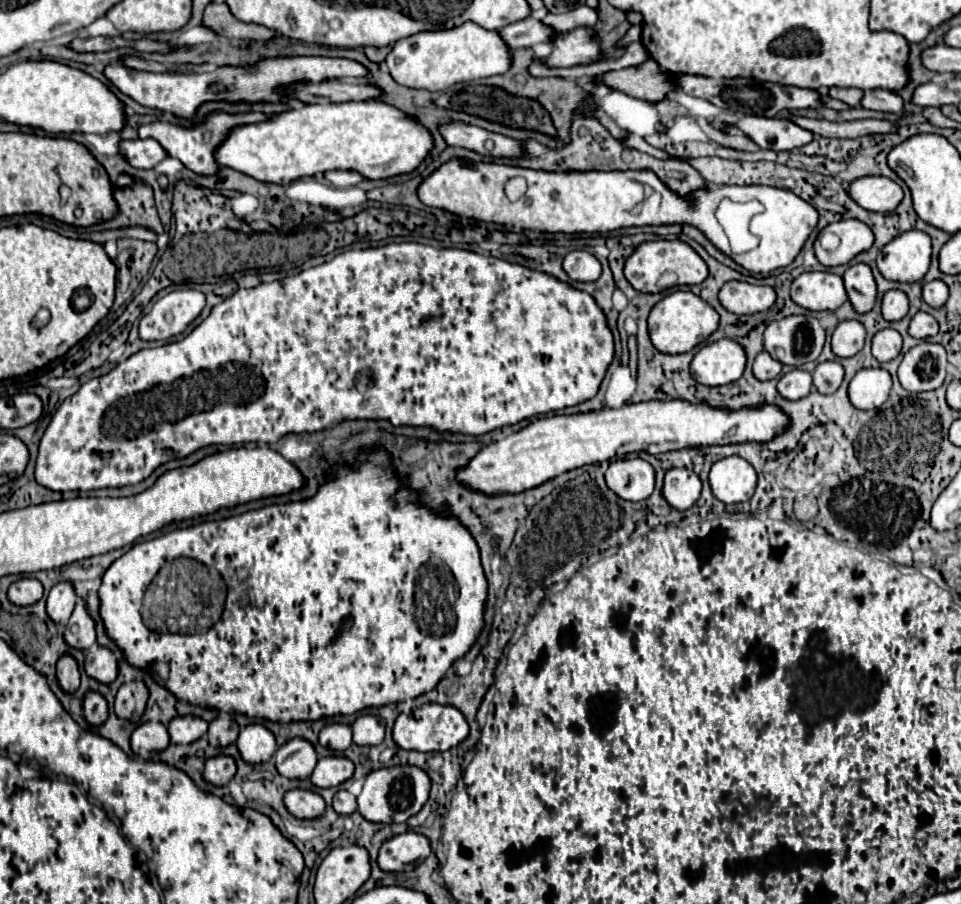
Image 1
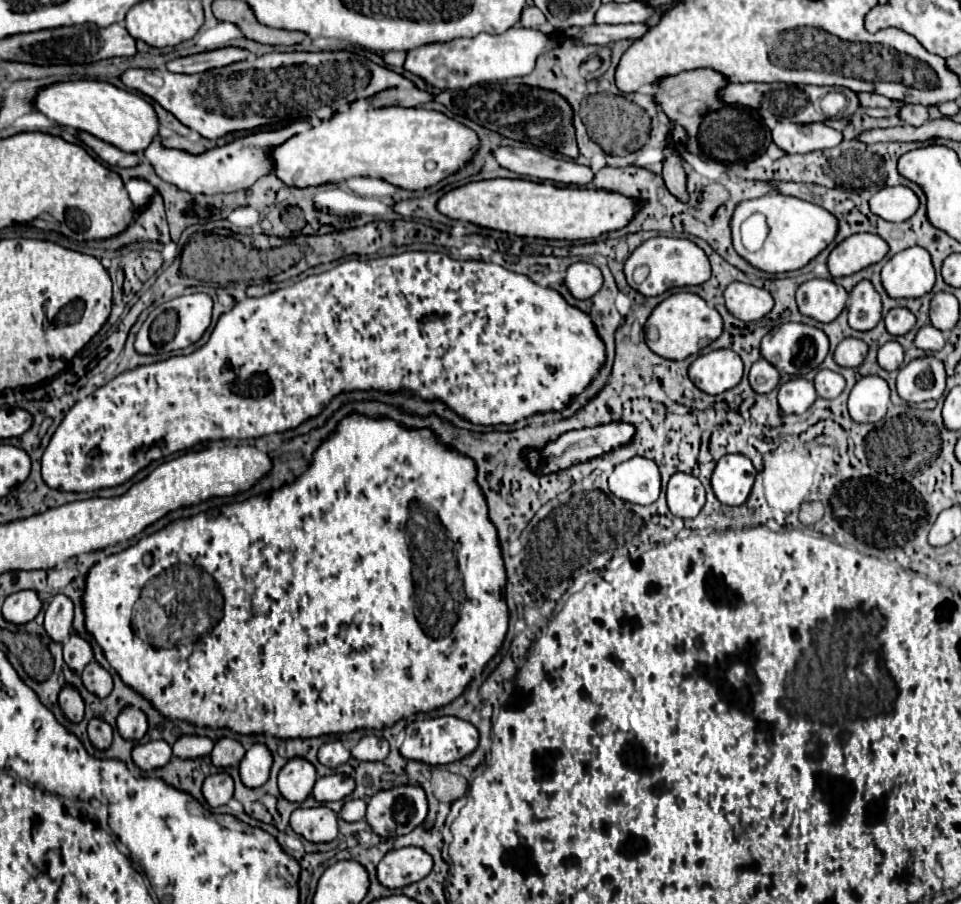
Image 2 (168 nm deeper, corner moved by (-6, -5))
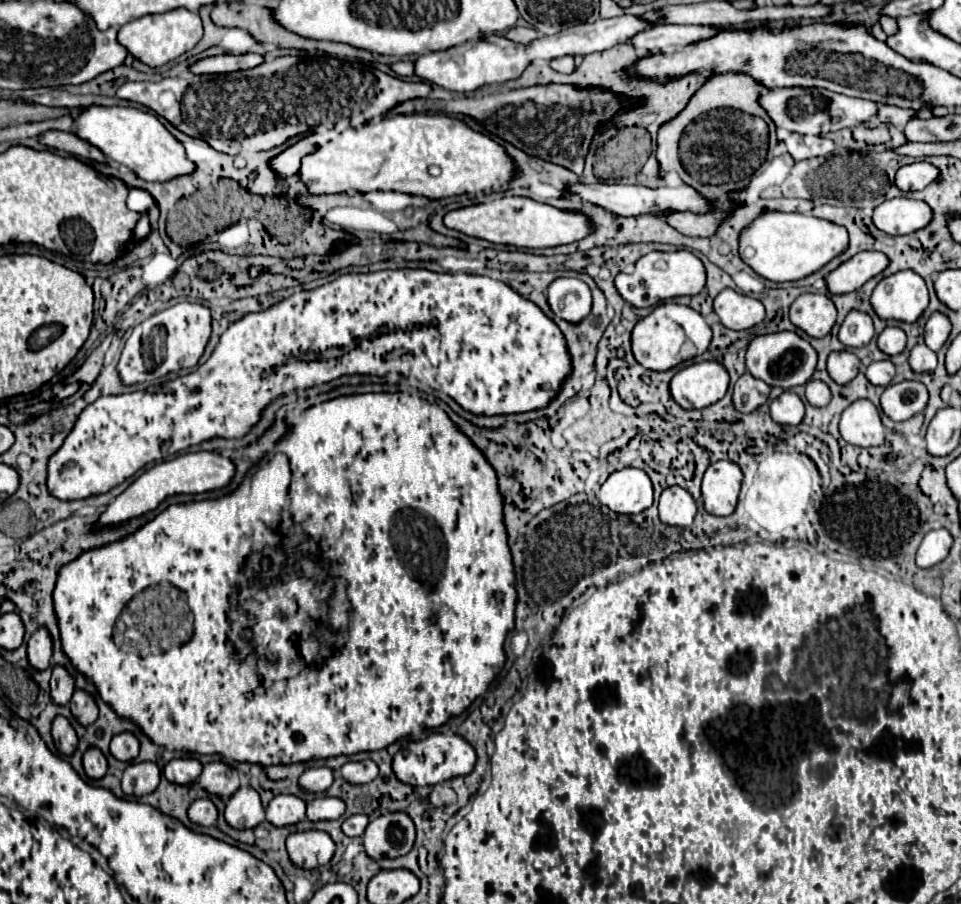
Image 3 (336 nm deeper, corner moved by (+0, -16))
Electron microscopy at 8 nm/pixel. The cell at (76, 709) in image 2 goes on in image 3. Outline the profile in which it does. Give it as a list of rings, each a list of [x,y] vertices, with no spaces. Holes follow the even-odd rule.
[[[64,716],[54,718],[54,722],[52,722],[52,738],[56,742],[56,748],[62,754],[70,756],[76,750],[78,736],[76,736],[76,732],[74,732],[74,728],[72,728],[68,718],[64,718]]]

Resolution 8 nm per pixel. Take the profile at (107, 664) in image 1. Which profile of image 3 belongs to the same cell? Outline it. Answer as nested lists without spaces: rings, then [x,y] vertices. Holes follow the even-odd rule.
[[[76,690],[72,700],[70,700],[70,710],[72,714],[78,718],[78,722],[82,726],[88,726],[96,720],[98,716],[98,706],[96,706],[96,700],[90,692],[86,690]]]

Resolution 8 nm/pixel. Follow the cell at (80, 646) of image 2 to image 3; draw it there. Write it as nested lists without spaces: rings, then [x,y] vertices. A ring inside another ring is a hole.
[[[60,664],[54,666],[52,680],[50,680],[50,694],[56,704],[68,704],[74,692],[74,676]]]

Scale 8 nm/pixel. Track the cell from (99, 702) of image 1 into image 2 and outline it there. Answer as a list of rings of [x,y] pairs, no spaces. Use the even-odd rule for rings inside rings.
[[[92,719],[88,723],[88,737],[96,749],[104,751],[112,745],[112,727],[102,719]]]

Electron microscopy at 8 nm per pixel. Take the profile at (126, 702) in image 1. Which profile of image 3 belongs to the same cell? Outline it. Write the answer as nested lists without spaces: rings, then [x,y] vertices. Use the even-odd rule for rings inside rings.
[[[122,732],[122,734],[116,734],[110,742],[110,752],[114,758],[118,760],[124,760],[124,762],[130,762],[138,756],[138,750],[140,750],[140,742],[138,738],[132,734],[132,732]]]

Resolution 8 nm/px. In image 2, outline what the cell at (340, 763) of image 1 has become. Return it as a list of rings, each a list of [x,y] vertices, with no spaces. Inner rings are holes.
[[[334,773],[328,777],[320,777],[314,785],[314,799],[320,803],[328,803],[328,801],[340,801],[344,797],[348,797],[354,791],[354,779],[342,773]]]

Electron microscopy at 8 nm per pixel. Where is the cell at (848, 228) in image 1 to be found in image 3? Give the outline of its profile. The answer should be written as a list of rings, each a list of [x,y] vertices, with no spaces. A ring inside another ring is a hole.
[[[858,252],[828,274],[826,286],[830,294],[848,294],[858,290],[870,278],[878,276],[886,266],[888,258],[882,252]]]

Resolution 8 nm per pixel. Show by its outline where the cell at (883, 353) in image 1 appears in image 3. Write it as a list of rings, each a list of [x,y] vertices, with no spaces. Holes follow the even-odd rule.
[[[880,360],[880,362],[872,362],[868,368],[866,368],[866,378],[872,382],[872,384],[878,384],[878,386],[888,386],[894,378],[894,364],[890,360]]]

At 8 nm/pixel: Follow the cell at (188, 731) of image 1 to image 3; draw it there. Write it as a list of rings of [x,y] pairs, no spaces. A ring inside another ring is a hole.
[[[174,758],[164,766],[164,776],[176,784],[194,782],[202,772],[202,764],[196,758]]]

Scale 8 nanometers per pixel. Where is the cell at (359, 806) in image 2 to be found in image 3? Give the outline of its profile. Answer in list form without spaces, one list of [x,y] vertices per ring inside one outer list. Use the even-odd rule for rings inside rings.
[[[354,814],[354,816],[350,816],[350,818],[344,820],[342,832],[344,832],[346,836],[362,836],[366,824],[368,824],[368,816],[364,816],[364,814]]]

